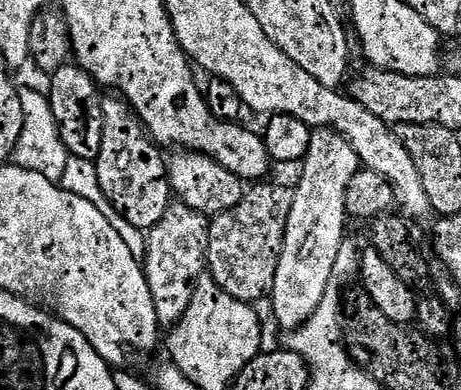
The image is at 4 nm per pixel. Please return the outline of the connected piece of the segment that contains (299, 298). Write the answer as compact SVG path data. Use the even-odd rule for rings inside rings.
M321 128L313 131L302 167L300 185L295 185L292 194L278 274L274 274L270 293L272 312L287 330L301 328L312 317L329 284L333 283L332 271L341 259L340 247L344 244L344 220L349 219L346 190L362 163L347 138L333 129Z

